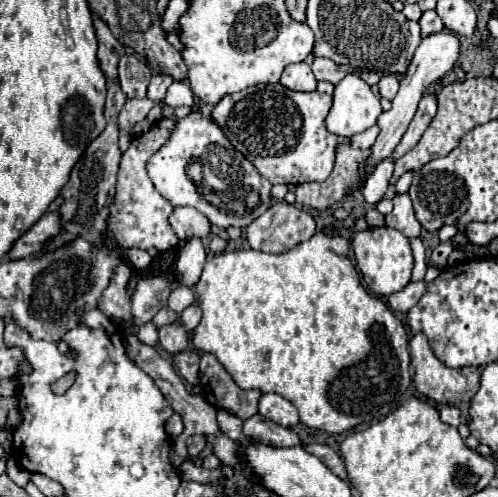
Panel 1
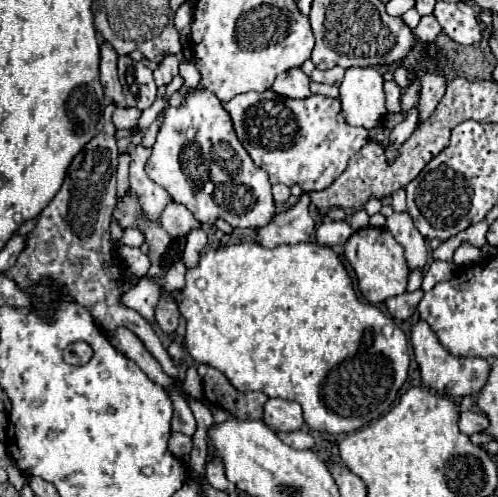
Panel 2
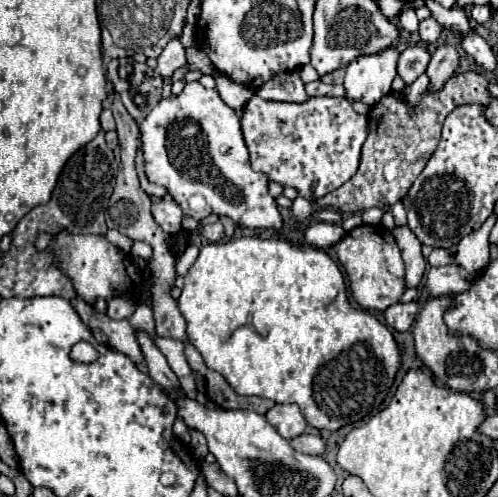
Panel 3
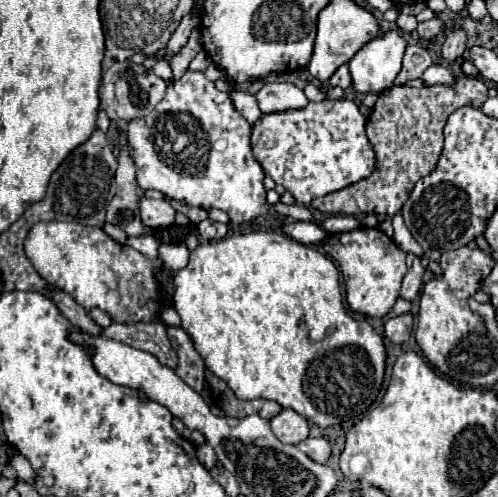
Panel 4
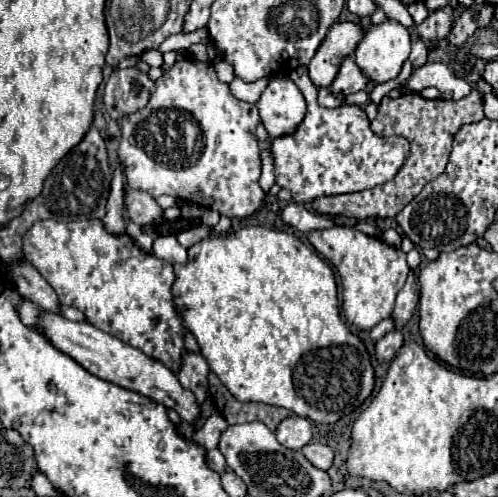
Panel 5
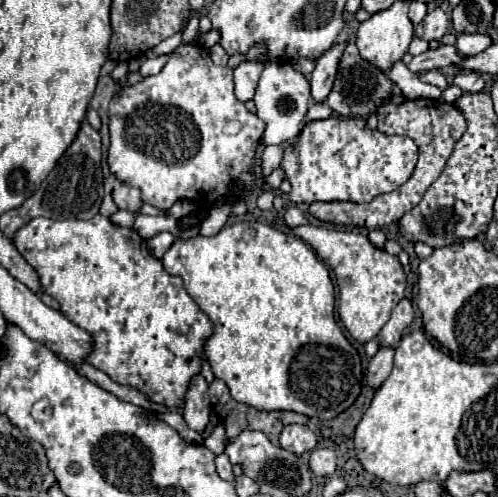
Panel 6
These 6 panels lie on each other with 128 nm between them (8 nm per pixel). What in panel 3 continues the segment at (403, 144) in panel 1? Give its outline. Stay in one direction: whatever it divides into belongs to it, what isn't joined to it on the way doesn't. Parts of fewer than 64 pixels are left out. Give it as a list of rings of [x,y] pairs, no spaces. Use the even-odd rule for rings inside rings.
[[[440,46],[432,58],[430,58],[430,64],[426,68],[426,74],[430,78],[430,84],[428,84],[428,92],[438,92],[440,88],[444,88],[446,80],[454,74],[458,66],[458,52],[454,46]]]

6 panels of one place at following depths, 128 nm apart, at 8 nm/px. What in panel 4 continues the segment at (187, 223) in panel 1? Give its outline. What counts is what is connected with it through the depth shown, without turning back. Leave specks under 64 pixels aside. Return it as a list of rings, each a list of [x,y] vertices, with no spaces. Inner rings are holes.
[[[142,196],[140,198],[140,218],[150,228],[168,228],[174,224],[176,210],[166,200],[152,200]]]

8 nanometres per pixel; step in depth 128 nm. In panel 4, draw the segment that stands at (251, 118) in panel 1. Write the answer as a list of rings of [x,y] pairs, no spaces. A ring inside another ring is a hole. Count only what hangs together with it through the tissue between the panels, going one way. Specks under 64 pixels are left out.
[[[346,98],[308,102],[304,108],[298,108],[298,110],[262,114],[252,126],[252,140],[250,140],[252,154],[272,180],[276,184],[282,184],[294,196],[296,204],[310,206],[314,198],[342,190],[376,170],[374,148],[370,146],[366,138],[364,124],[366,124],[366,118],[360,114],[358,104]]]

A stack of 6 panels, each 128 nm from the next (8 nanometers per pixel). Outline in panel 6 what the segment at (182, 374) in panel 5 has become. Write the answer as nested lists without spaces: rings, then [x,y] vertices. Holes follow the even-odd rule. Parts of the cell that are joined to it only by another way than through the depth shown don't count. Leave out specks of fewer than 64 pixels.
[[[196,374],[192,378],[192,384],[188,386],[188,392],[184,394],[184,408],[182,408],[186,424],[196,430],[204,432],[210,420],[210,398],[208,398],[208,382],[202,374]]]

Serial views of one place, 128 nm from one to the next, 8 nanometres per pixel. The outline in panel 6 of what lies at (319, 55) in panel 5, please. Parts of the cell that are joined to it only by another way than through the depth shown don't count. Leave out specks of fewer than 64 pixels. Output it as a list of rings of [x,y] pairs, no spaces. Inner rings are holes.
[[[346,42],[334,44],[332,48],[328,48],[316,60],[316,66],[314,66],[312,74],[310,74],[310,86],[312,86],[314,102],[324,102],[326,96],[330,94],[334,78],[336,78],[336,72],[338,72],[338,62],[340,62],[340,56],[342,56],[346,46],[348,46]]]

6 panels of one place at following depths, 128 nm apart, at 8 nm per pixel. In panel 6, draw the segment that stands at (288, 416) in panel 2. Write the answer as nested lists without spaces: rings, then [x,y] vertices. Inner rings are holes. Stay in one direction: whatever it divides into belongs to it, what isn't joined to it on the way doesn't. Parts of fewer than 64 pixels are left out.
[[[288,424],[282,428],[280,446],[294,454],[306,454],[316,446],[316,434],[302,424]]]

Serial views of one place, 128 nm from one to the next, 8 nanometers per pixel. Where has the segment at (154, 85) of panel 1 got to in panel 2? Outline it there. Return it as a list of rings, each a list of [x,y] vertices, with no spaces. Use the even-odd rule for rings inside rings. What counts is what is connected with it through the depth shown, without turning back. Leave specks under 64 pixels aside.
[[[172,54],[172,56],[166,56],[162,60],[162,64],[154,70],[154,80],[156,80],[156,86],[168,86],[172,82],[172,78],[178,74],[178,64],[180,64],[180,54]]]

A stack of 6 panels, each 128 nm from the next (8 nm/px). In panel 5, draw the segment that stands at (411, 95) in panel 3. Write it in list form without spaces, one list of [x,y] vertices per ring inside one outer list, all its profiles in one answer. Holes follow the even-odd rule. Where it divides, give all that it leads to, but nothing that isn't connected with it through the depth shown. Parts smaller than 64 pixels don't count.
[[[432,62],[432,64],[424,64],[424,66],[416,68],[408,80],[406,90],[420,92],[422,88],[428,88],[428,86],[438,88],[442,92],[442,96],[450,98],[450,100],[460,100],[460,98],[468,96],[472,90],[472,86],[464,78],[452,74],[448,70],[448,66],[442,62]]]

